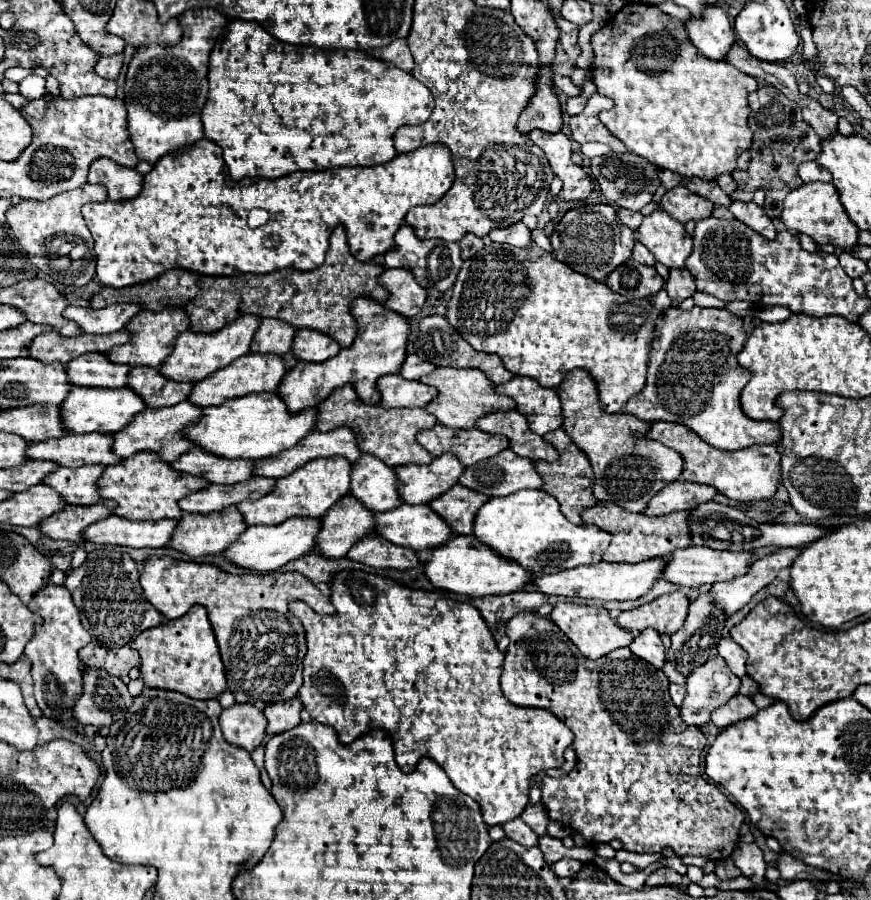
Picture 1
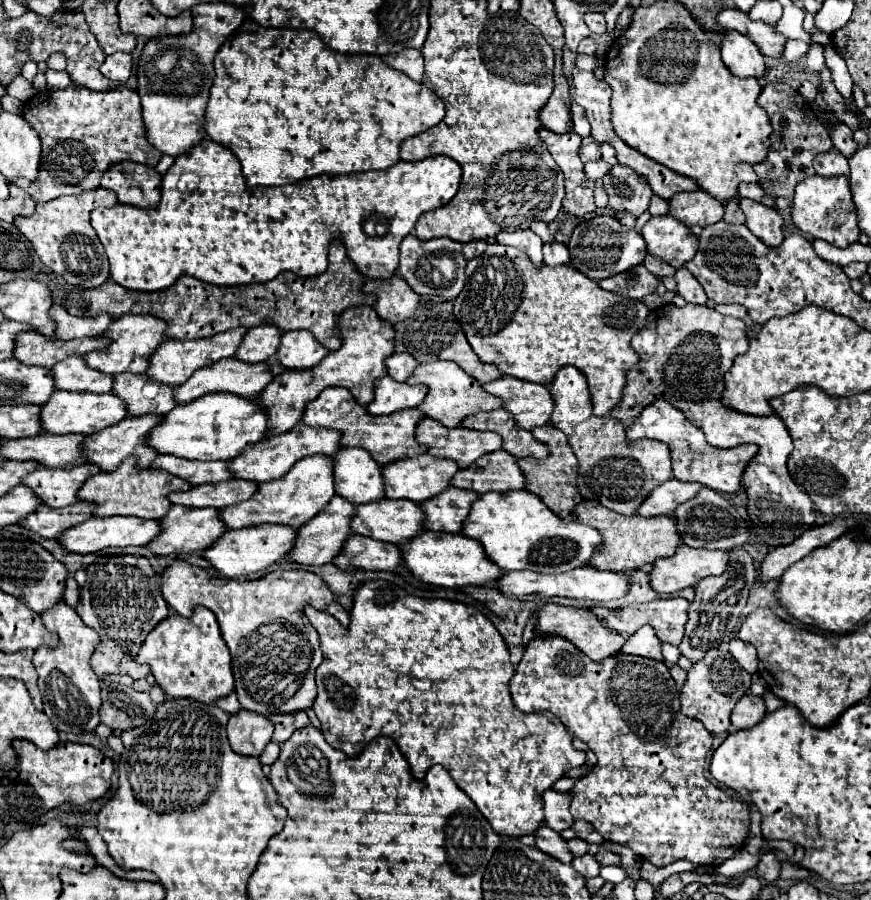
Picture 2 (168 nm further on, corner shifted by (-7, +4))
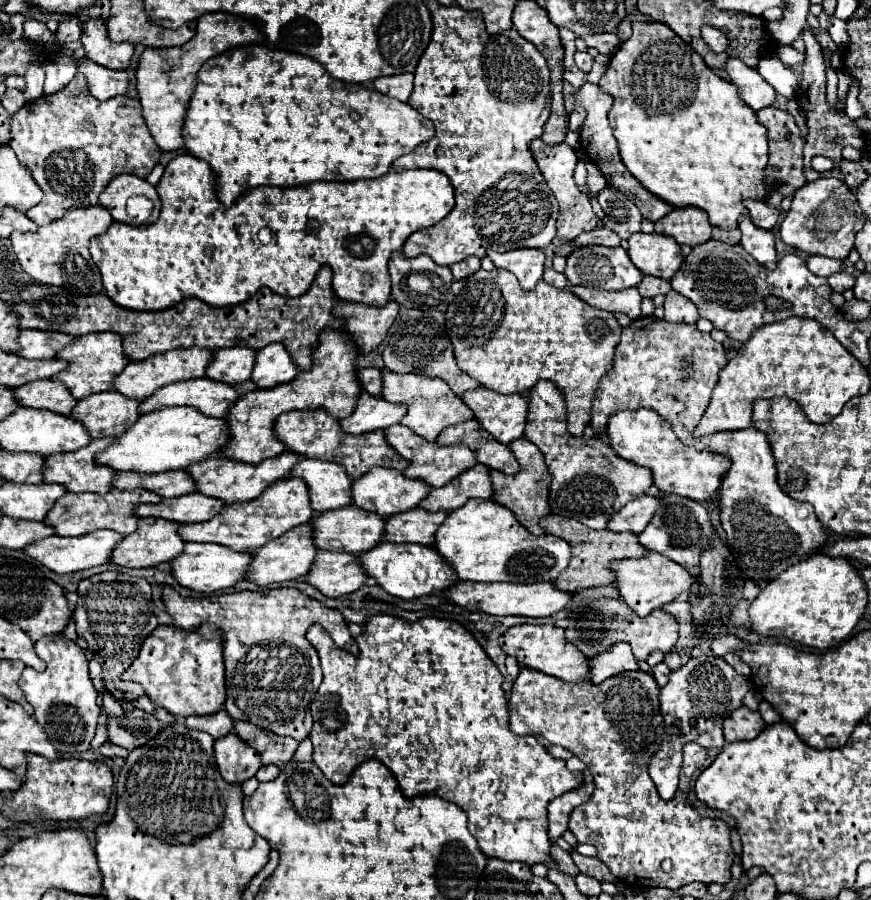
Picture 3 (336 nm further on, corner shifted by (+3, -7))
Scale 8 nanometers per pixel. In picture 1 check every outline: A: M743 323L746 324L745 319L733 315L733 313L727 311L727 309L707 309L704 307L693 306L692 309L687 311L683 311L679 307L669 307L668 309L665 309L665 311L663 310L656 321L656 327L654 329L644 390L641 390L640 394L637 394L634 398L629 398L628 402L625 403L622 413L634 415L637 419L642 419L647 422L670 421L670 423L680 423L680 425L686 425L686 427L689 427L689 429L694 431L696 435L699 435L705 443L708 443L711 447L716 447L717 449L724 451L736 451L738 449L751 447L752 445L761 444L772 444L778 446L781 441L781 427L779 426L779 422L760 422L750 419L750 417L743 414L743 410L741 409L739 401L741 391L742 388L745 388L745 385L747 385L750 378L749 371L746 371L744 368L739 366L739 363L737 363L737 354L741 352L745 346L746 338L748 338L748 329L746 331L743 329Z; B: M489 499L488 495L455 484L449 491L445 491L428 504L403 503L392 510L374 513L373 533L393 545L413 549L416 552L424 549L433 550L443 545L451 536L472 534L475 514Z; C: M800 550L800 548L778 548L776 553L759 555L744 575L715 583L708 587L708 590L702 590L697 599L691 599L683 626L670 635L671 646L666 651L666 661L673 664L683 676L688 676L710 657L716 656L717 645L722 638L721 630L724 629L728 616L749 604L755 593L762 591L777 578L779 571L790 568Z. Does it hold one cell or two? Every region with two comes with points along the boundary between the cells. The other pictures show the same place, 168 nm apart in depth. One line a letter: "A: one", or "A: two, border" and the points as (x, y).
A: one
B: two, border (428, 504), (448, 527), (452, 535)
C: two, border (708, 589), (713, 597), (713, 601), (728, 615)

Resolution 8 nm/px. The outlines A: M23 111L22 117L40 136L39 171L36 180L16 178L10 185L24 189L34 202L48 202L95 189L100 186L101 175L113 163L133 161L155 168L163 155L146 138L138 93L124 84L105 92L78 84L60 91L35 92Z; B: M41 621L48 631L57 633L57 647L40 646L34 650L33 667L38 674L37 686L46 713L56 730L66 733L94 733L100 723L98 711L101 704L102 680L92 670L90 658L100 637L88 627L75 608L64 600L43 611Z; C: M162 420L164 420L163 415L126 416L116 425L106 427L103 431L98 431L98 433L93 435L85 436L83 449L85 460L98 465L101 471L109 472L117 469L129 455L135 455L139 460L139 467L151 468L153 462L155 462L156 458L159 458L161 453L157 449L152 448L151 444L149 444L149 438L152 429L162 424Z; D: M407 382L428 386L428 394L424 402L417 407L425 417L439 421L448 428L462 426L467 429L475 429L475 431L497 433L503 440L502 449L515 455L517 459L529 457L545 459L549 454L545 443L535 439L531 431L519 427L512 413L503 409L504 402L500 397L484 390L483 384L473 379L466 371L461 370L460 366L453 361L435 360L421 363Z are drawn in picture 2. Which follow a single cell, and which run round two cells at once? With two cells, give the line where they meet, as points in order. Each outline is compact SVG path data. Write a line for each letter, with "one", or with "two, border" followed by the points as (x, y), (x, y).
A: one
B: one
C: one
D: two, border (502, 408), (468, 414), (462, 420), (461, 425)

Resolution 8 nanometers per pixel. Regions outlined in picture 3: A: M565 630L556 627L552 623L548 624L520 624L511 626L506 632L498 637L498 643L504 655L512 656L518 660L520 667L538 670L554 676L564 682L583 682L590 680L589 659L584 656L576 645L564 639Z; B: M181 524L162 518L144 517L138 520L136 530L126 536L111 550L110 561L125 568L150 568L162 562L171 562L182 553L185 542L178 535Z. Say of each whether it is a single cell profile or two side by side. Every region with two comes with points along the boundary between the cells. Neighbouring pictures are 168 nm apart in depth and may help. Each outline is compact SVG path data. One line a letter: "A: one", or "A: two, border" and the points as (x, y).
A: one
B: one

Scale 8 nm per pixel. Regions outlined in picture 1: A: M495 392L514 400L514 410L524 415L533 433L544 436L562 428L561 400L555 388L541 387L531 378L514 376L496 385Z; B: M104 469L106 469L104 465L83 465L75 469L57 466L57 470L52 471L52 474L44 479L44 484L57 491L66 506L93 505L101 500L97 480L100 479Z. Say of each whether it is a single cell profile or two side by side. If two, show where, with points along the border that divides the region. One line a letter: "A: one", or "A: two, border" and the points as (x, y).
A: one
B: one

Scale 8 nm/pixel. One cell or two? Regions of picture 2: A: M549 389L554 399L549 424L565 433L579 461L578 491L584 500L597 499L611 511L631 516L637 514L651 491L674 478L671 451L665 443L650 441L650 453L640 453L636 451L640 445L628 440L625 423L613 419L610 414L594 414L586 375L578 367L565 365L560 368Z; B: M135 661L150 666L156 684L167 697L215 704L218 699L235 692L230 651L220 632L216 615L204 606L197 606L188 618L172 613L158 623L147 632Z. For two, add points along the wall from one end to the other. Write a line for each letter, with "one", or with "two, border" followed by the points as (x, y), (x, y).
A: one
B: one

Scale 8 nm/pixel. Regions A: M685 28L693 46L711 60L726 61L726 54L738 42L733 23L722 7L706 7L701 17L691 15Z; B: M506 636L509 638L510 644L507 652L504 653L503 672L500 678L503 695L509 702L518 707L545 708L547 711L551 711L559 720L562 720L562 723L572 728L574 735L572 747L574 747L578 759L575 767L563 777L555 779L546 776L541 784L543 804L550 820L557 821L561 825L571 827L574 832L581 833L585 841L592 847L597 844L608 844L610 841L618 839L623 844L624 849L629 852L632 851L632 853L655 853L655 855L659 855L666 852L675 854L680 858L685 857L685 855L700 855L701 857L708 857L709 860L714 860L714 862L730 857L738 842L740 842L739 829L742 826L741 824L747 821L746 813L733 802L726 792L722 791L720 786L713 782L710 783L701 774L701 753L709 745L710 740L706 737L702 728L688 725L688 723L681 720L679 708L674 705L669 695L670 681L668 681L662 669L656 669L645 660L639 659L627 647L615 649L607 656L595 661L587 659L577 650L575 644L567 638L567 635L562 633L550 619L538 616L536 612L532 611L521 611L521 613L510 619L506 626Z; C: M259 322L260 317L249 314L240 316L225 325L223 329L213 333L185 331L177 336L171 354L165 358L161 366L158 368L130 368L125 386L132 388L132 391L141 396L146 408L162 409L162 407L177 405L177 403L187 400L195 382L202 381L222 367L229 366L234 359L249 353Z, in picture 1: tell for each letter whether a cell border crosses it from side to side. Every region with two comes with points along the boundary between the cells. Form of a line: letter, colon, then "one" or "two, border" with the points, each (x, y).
A: one
B: one
C: two, border (158, 368), (164, 376), (175, 381), (190, 381), (194, 383)

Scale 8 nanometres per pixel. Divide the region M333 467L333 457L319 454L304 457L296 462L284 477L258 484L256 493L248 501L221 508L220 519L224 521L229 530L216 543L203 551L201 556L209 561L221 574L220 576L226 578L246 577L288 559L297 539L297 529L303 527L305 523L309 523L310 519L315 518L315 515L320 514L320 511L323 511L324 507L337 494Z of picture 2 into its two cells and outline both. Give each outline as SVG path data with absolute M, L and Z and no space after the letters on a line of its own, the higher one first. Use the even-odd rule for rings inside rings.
M319 454L304 457L296 462L284 477L258 484L256 493L248 501L221 508L220 519L229 530L263 523L295 527L297 530L320 514L337 494L333 467L333 457Z
M263 523L256 526L243 527L243 529L231 529L226 531L216 543L208 547L201 556L219 572L222 577L241 578L256 573L261 569L268 569L279 561L289 558L298 530L279 524Z

